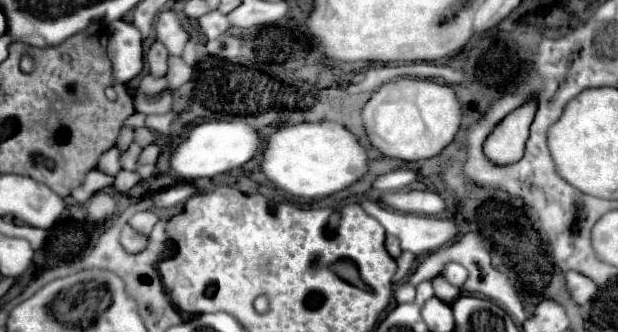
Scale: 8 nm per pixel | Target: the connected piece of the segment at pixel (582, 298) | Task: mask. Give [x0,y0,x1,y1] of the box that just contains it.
[566,271,596,305]

